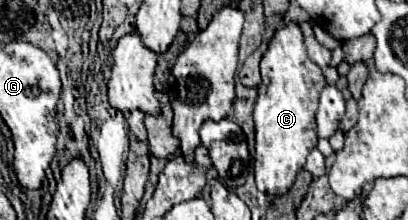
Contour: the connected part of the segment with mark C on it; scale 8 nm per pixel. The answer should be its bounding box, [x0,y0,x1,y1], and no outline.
[254,24,316,196]

